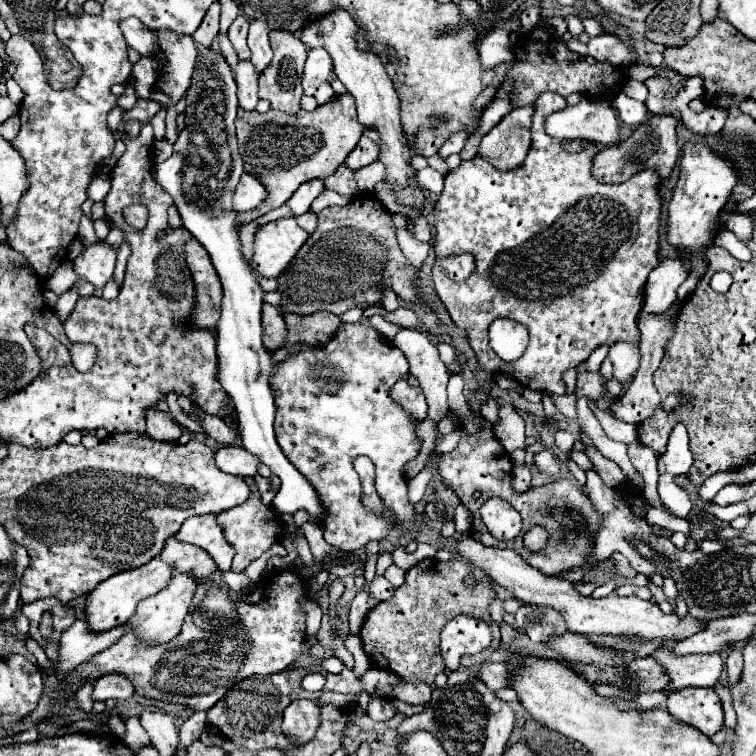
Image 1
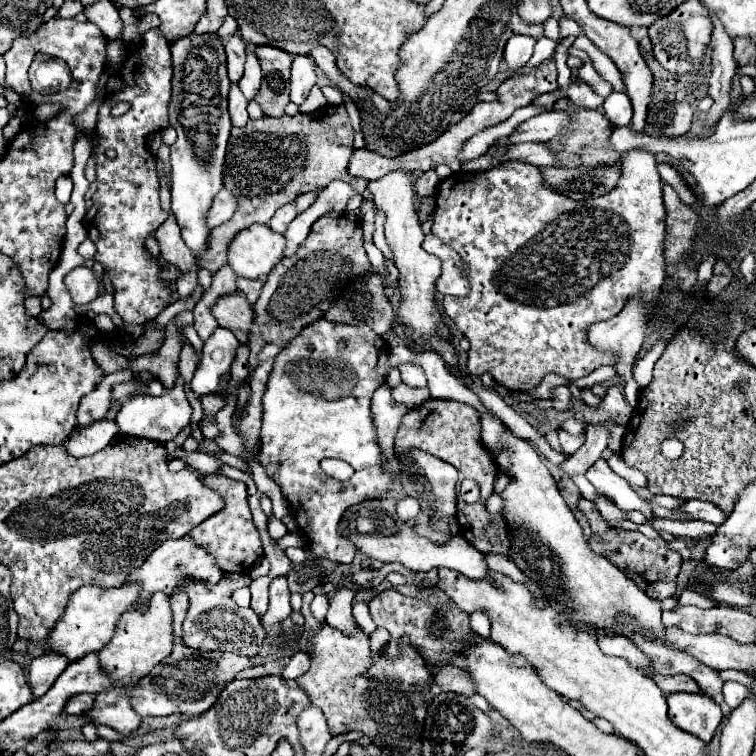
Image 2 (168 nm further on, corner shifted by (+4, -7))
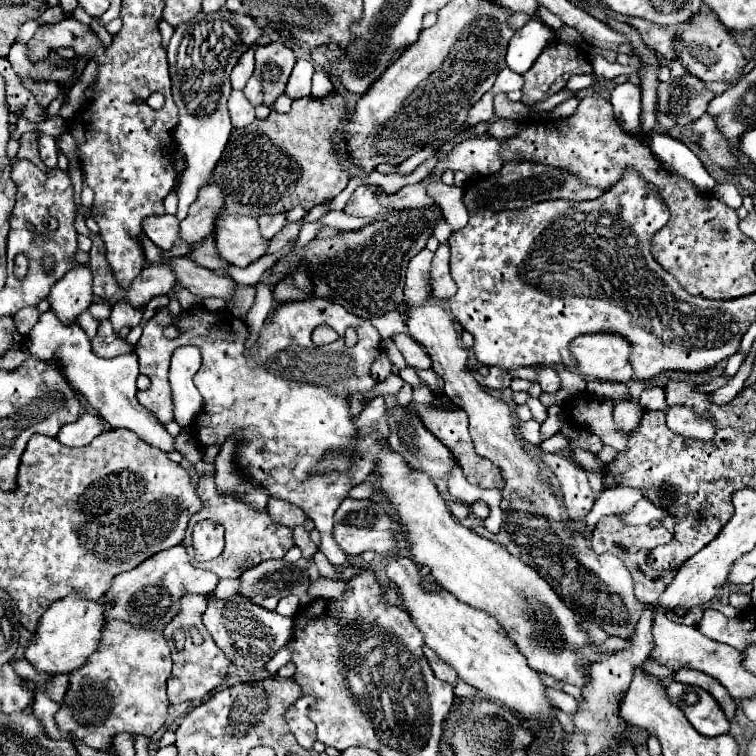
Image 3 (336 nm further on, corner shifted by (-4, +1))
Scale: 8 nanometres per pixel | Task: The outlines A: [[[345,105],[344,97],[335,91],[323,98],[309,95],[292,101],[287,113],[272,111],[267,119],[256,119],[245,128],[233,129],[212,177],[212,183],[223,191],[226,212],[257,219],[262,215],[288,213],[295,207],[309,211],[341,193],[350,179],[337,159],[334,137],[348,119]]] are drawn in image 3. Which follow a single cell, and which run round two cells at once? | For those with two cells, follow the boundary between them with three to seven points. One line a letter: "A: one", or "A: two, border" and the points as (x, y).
A: one

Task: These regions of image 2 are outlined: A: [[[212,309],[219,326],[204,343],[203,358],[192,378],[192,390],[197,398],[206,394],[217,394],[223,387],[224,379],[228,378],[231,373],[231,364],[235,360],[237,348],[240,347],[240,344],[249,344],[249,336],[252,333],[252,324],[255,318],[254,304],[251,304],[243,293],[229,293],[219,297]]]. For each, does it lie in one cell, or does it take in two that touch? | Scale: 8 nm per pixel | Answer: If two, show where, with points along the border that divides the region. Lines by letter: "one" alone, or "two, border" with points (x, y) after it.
A: two, border (219, 326), (228, 327), (240, 343)

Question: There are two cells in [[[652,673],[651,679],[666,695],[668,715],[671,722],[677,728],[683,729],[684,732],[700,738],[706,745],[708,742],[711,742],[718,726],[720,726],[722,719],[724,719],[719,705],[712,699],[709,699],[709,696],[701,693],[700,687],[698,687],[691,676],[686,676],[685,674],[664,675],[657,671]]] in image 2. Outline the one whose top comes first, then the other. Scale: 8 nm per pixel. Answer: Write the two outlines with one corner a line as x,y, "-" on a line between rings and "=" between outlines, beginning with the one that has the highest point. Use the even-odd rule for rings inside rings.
657,671
652,673
651,679
665,695
683,692
701,693
700,687
691,676
685,674
664,675
=
703,693
666,694
668,715
684,732
700,738
706,745
711,742
724,716
719,705

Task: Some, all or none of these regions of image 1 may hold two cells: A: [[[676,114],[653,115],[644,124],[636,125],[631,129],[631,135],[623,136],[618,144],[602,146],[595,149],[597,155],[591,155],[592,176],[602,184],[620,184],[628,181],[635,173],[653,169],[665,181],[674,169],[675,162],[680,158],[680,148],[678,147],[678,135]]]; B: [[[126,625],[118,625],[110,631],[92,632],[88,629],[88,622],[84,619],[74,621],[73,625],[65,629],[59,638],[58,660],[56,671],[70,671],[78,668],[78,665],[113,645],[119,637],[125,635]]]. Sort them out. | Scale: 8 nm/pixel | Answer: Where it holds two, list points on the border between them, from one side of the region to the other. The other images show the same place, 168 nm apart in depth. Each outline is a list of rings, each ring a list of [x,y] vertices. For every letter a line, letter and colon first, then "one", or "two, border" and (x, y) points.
A: one
B: one

